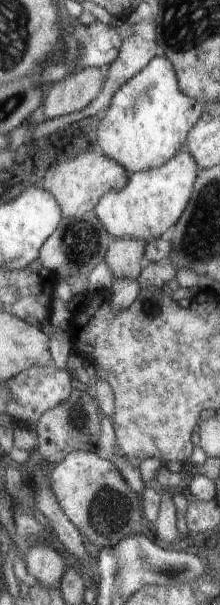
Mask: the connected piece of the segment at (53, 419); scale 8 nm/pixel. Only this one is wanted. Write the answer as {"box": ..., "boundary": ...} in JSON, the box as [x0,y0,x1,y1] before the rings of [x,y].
{"box":[34,390,101,465],"boundary":[[[72,390],[69,400],[44,413],[38,424],[35,424],[34,429],[38,436],[36,448],[50,464],[57,465],[74,451],[98,452],[101,433],[99,411],[96,402],[86,391]]]}

